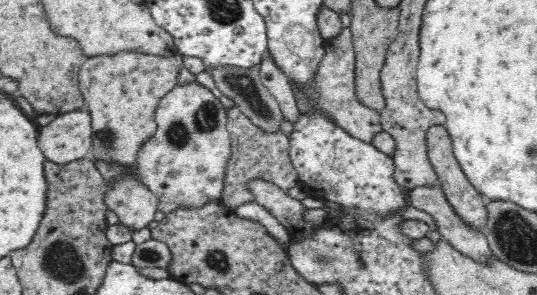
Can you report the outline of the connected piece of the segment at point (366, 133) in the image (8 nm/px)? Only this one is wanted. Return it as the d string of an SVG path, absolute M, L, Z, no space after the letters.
M342 27L342 31L324 40L325 54L316 66L314 77L303 87L312 106L320 114L340 129L343 129L350 137L369 143L375 133L382 132L379 122L379 113L366 108L358 102L354 89L355 53L353 48L352 33L348 27Z

